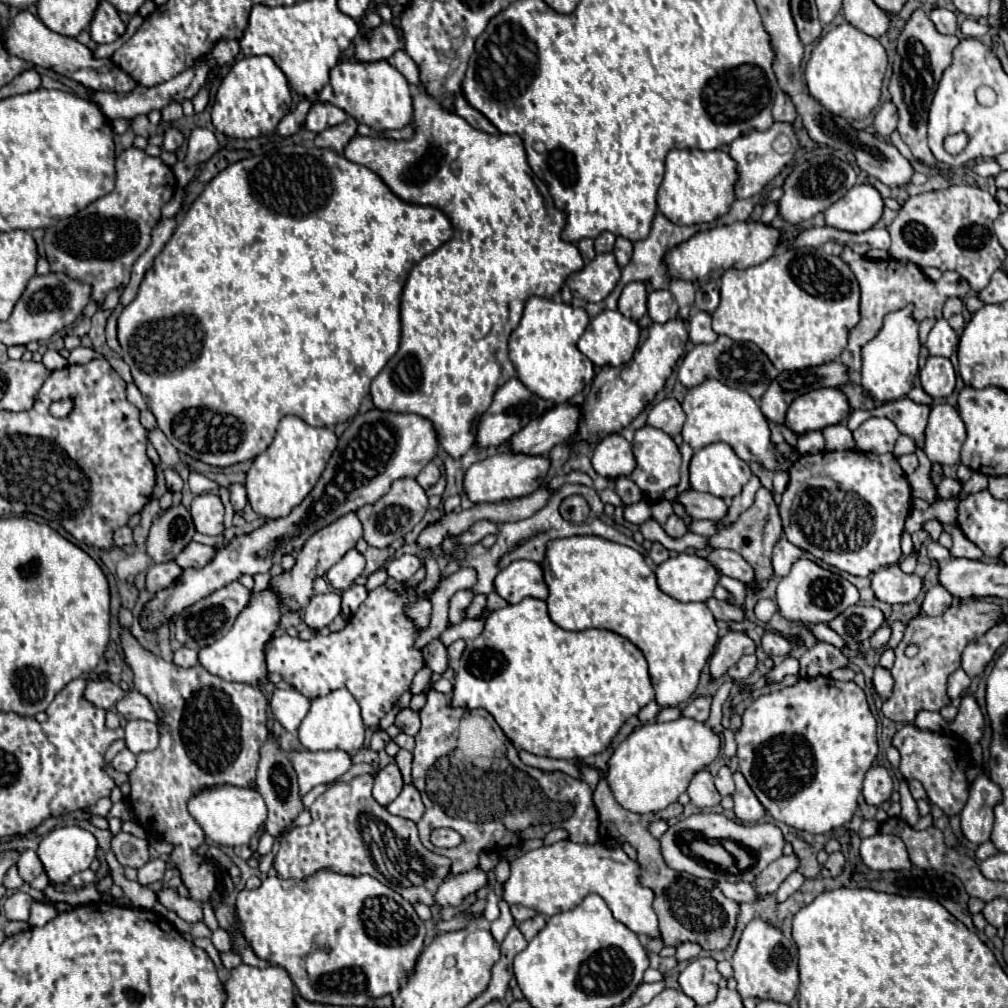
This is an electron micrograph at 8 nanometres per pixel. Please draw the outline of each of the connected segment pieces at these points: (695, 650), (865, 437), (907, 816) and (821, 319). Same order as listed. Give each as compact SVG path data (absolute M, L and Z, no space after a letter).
M600 536L550 540L540 566L548 586L548 614L554 624L564 630L606 628L618 632L644 652L660 706L676 706L690 698L718 642L718 626L704 602L684 604L664 594L640 552Z
M868 418L854 430L854 440L858 450L872 454L886 454L894 450L900 432L888 418Z
M902 780L900 782L900 804L902 804L902 814L900 814L900 818L904 820L904 822L908 822L910 826L914 826L916 822L918 822L918 808L916 808L916 802L914 802L914 798L912 798L912 794L908 792L908 784L906 784L906 780Z
M778 248L768 260L764 260L762 264L758 266L750 266L746 270L738 270L738 268L728 268L722 278L720 278L720 306L714 310L712 314L712 328L716 334L724 334L736 342L754 342L768 358L770 362L780 370L800 370L800 368L808 368L808 366L820 366L824 362L832 362L836 360L844 346L848 344L848 332L860 322L860 314L858 314L858 308L860 308L860 286L858 286L858 280L854 276L854 272L850 270L850 266L838 258L838 256L830 256L826 254L822 248Z

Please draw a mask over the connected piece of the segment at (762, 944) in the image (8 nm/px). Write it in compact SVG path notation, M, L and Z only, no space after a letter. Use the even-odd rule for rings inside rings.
M754 918L742 932L738 948L732 956L734 978L742 998L758 996L762 1000L776 1000L790 1004L798 990L798 950L784 934L762 918Z

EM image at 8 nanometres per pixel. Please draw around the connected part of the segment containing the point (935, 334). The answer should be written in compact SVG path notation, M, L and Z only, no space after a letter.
M942 318L930 330L926 346L928 346L930 356L944 356L944 358L948 358L956 350L956 346L958 346L958 336L950 328L950 324Z

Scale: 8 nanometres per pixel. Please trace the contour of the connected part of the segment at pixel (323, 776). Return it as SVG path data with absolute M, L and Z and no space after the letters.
M288 750L286 756L298 774L300 794L308 794L316 784L338 780L352 766L350 756L342 750L330 750L330 752Z

